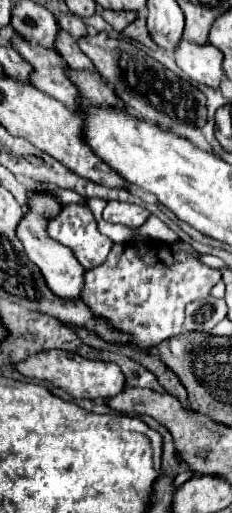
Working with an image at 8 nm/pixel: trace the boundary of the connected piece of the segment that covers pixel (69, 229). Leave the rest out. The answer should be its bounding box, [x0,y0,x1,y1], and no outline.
[48,205,112,267]

